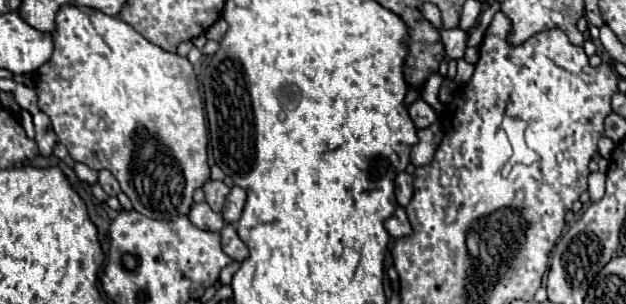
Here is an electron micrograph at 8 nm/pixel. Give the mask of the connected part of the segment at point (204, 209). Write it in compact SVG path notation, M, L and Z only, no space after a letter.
M206 202L202 204L194 204L190 214L188 214L190 222L194 226L198 226L200 230L210 230L210 232L220 232L222 226L224 226L224 218L222 214L214 212Z

